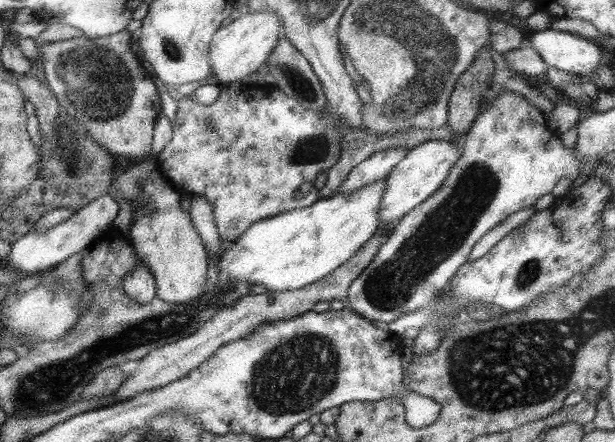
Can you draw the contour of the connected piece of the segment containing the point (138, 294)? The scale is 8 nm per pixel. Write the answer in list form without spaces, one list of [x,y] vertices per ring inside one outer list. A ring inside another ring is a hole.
[[[141,262],[122,279],[119,286],[130,300],[148,304],[155,297],[155,282],[150,271]]]

